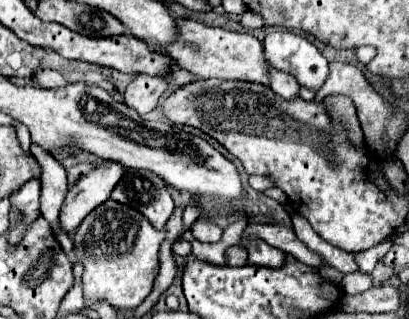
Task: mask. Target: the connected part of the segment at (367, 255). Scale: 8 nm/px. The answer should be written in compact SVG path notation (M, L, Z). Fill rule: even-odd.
M383 240L383 242L379 242L377 246L355 254L355 262L357 262L357 266L359 266L359 272L361 272L361 274L371 272L371 270L375 268L375 264L379 262L379 258L381 258L389 248L391 248L391 240Z

